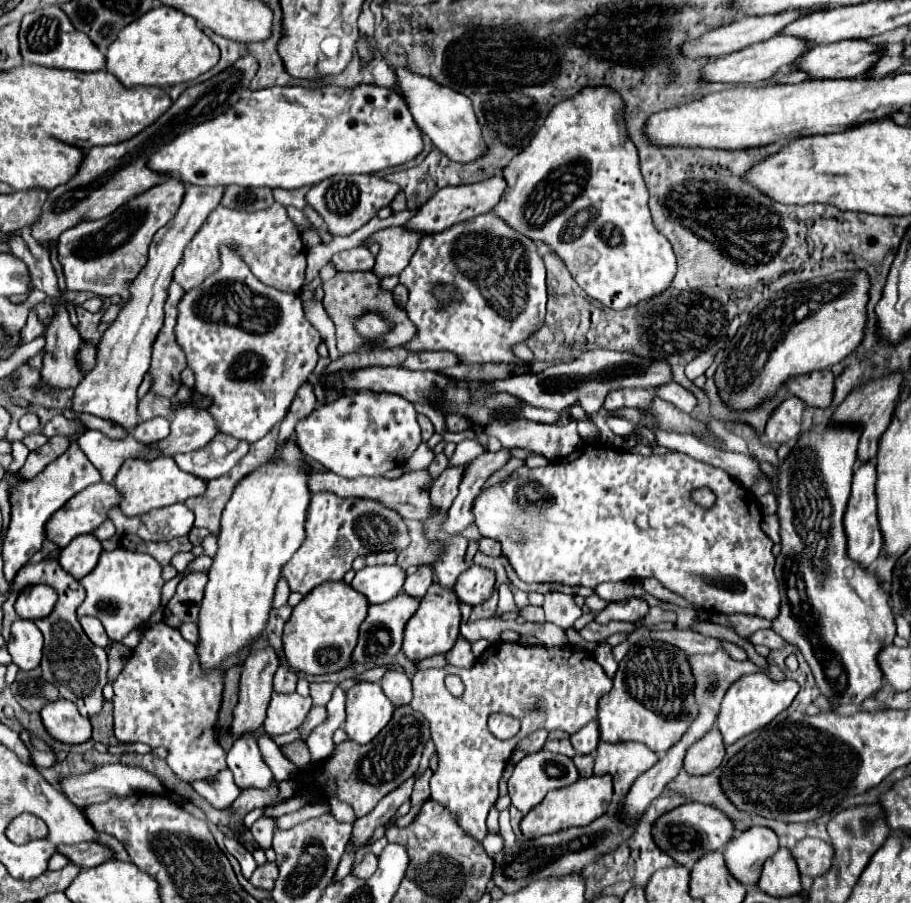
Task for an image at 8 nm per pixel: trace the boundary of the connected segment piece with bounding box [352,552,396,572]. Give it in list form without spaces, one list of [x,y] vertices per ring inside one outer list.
[[[376,552],[368,556],[358,556],[352,564],[352,570],[358,572],[364,566],[374,566],[374,564],[394,564],[396,562],[396,552]]]

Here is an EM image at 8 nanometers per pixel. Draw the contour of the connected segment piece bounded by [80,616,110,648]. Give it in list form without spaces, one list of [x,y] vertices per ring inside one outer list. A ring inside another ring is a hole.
[[[82,616],[82,618],[80,618],[80,624],[82,624],[86,636],[88,636],[96,646],[106,648],[106,646],[110,644],[110,638],[106,636],[106,630],[104,630],[102,622],[98,622],[98,620],[92,618],[92,616]]]

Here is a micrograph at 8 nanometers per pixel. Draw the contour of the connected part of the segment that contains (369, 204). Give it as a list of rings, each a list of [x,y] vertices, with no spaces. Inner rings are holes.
[[[374,174],[332,176],[332,178],[312,186],[306,194],[306,202],[324,218],[328,232],[332,232],[334,236],[348,236],[354,230],[358,230],[360,226],[364,226],[370,218],[374,218],[382,206],[388,206],[398,190],[400,190],[400,186],[388,182],[380,176],[374,176]]]

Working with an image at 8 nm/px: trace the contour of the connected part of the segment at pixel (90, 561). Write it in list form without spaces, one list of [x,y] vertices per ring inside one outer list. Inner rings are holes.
[[[84,534],[80,538],[74,538],[66,548],[62,548],[58,562],[66,572],[80,580],[94,570],[100,552],[102,552],[100,540],[94,534]]]

